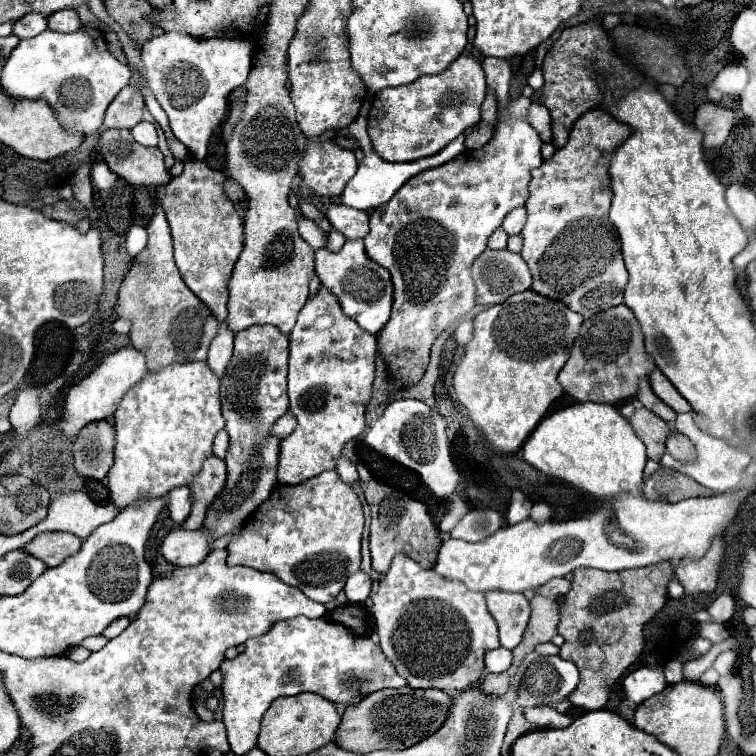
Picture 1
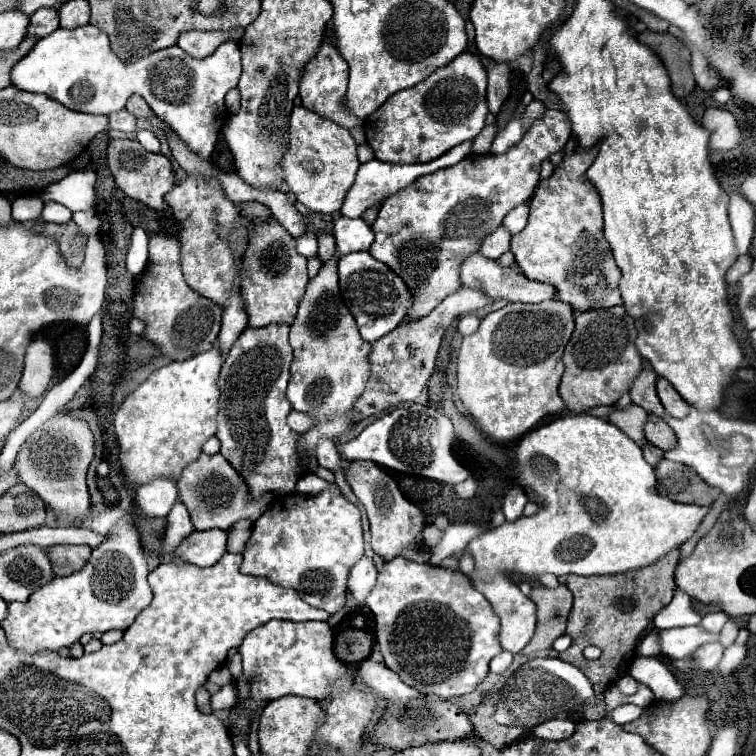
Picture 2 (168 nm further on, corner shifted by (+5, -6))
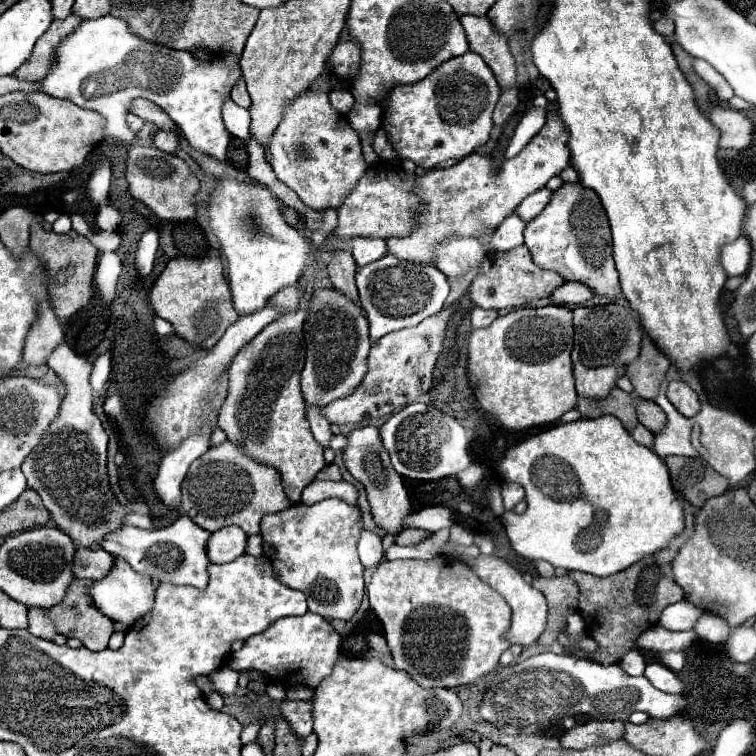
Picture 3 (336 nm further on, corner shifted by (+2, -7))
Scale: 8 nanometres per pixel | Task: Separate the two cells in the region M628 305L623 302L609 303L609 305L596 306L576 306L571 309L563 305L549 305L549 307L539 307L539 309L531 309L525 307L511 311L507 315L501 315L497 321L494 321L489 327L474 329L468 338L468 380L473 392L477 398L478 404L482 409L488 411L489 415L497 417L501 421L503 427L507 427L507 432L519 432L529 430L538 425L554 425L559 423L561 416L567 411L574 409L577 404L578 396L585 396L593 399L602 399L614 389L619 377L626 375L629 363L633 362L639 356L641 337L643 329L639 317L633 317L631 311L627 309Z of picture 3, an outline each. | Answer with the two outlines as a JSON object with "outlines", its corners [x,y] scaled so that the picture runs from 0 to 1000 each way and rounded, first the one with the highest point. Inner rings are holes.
{"outlines":[[[[824,399],[806,403],[762,405],[757,409],[759,459],[755,466],[765,524],[796,528],[812,515],[819,499],[828,496],[832,480],[845,471],[851,435]]],[[[726,403],[702,409],[694,406],[663,417],[647,433],[627,435],[619,447],[619,503],[638,541],[657,552],[671,571],[700,569],[712,562],[733,562],[742,550],[759,541],[765,529],[758,496],[755,466],[759,459],[757,409],[745,403]]]]}

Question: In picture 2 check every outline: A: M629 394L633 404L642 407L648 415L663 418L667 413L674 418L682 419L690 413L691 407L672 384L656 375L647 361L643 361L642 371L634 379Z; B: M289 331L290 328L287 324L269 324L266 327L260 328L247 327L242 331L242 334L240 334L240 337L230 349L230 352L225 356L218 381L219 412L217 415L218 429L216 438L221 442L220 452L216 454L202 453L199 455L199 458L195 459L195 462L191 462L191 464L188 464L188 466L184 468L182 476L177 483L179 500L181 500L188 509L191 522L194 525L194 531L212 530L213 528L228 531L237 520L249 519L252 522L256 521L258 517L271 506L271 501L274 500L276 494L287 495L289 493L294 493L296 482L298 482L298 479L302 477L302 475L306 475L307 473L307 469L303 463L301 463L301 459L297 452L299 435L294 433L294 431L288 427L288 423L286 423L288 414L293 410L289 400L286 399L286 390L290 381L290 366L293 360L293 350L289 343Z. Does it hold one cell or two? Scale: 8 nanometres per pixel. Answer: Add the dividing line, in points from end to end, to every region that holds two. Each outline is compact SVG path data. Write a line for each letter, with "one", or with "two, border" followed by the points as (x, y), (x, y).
A: two, border (658, 376), (655, 381), (655, 391), (665, 412)
B: two, border (219, 452), (240, 475), (252, 499), (257, 499), (267, 492), (271, 492), (274, 495)

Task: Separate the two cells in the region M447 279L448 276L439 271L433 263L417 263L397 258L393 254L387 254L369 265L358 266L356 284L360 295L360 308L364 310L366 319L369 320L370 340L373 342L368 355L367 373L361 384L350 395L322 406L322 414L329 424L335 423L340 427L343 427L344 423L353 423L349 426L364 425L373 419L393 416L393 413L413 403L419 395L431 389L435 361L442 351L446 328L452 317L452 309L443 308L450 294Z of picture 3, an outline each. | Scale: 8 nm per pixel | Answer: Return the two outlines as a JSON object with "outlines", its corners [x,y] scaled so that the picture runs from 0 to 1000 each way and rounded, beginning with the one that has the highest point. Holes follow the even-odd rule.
{"outlines":[[[[512,336],[488,351],[474,352],[471,376],[476,390],[476,407],[488,423],[489,450],[501,450],[508,443],[544,434],[560,423],[582,414],[595,389],[595,377],[574,349],[560,349]]],[[[586,407],[582,414],[560,423],[549,433],[529,435],[508,443],[501,450],[495,450],[487,470],[485,493],[478,508],[463,522],[451,525],[433,537],[426,537],[426,548],[433,553],[435,561],[443,560],[450,565],[454,565],[455,560],[467,560],[462,563],[487,561],[487,557],[493,557],[493,554],[520,550],[520,546],[525,546],[536,536],[546,533],[554,522],[565,520],[571,511],[575,478],[578,478],[579,470],[585,464],[590,434],[598,419],[597,411],[597,407]]]]}

